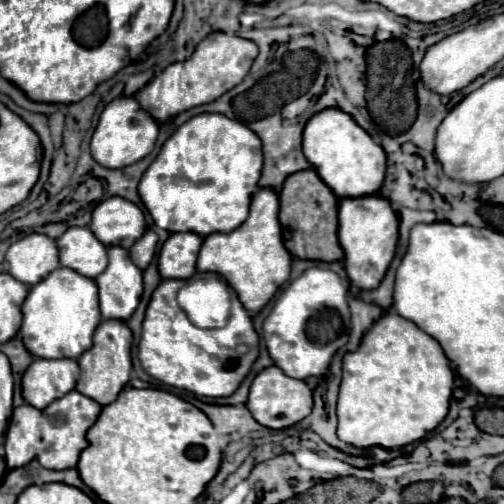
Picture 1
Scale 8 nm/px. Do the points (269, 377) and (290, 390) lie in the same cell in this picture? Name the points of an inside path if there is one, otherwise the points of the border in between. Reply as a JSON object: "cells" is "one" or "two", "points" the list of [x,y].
{"cells":"one","points":[[283,380]]}

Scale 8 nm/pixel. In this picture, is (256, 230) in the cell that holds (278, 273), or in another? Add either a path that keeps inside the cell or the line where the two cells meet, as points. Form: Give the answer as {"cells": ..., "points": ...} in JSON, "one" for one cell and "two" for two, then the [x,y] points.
{"cells":"one","points":[[276,245]]}

